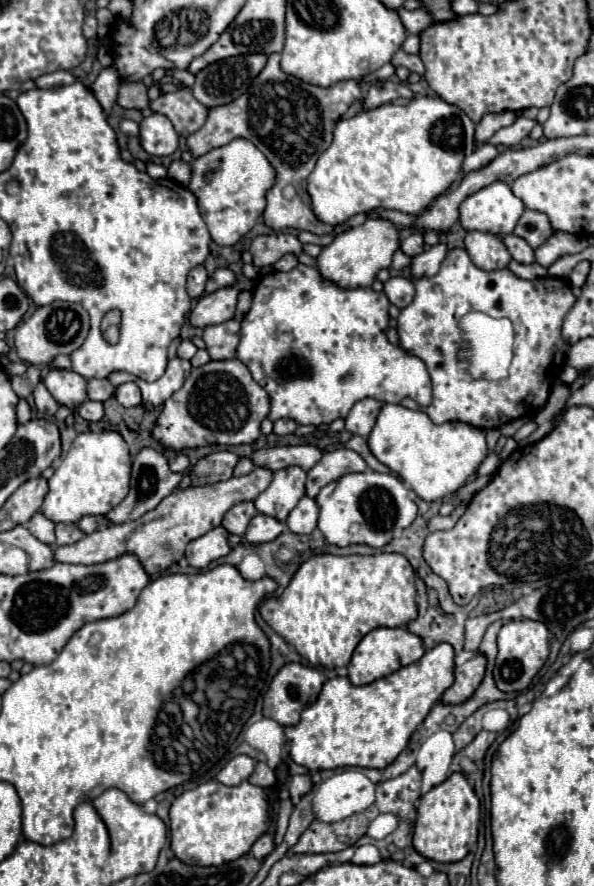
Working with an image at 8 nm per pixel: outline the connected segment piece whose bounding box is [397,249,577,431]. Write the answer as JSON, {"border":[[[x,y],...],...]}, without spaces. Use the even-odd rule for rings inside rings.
{"border":[[[451,249],[447,253],[445,261],[441,263],[439,273],[433,277],[417,279],[415,287],[417,287],[417,295],[415,295],[413,303],[407,305],[405,309],[401,309],[401,313],[397,317],[397,323],[399,323],[397,333],[399,333],[401,347],[411,351],[419,359],[423,359],[429,375],[431,375],[433,403],[429,407],[423,407],[423,411],[429,415],[429,419],[433,423],[465,421],[473,427],[487,431],[493,427],[501,427],[501,425],[513,421],[515,417],[533,415],[533,413],[537,413],[537,409],[541,409],[541,405],[545,405],[545,401],[549,397],[549,389],[551,389],[551,371],[553,371],[555,349],[557,349],[555,343],[559,343],[559,349],[563,347],[563,351],[559,351],[559,353],[567,351],[567,343],[561,337],[561,323],[563,323],[565,313],[577,301],[577,297],[573,295],[573,291],[565,279],[539,277],[533,281],[525,281],[525,279],[519,279],[517,275],[513,275],[509,269],[483,271],[471,263],[465,249]],[[469,311],[485,311],[491,317],[507,317],[513,321],[513,327],[515,327],[515,349],[513,349],[513,353],[515,355],[513,355],[507,379],[473,381],[473,379],[469,379],[465,363],[457,361],[457,349],[463,347],[463,341],[461,341],[459,331],[457,331],[457,319]]]}

